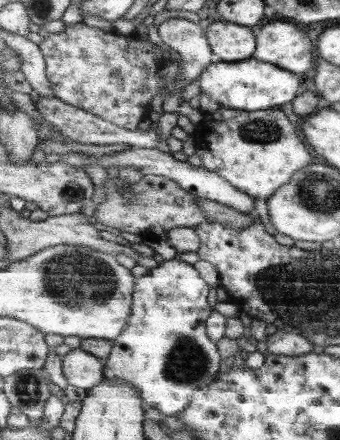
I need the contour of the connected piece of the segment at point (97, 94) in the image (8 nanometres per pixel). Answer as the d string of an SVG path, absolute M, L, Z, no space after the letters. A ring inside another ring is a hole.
M74 23L74 25L66 25L65 30L61 33L48 34L39 45L46 59L47 77L51 83L54 97L74 107L95 113L128 131L138 130L138 125L150 115L152 101L160 93L165 96L175 95L185 85L185 81L181 77L180 63L177 79L173 83L164 83L160 79L160 73L173 62L169 58L166 47L158 47L152 41L144 41L135 32L132 35L124 36L116 31L95 29L86 23Z

